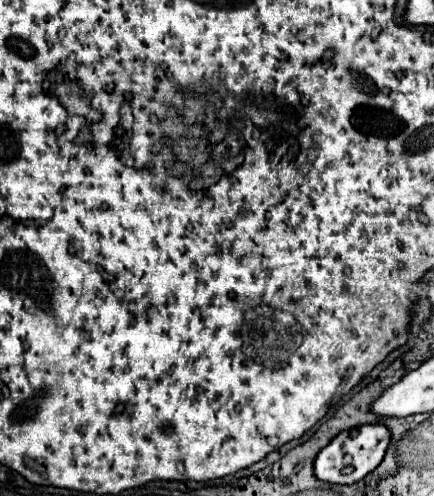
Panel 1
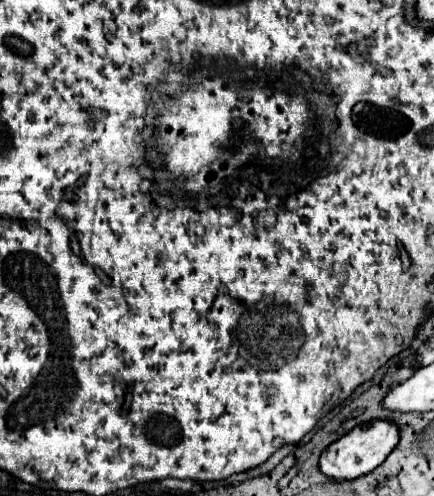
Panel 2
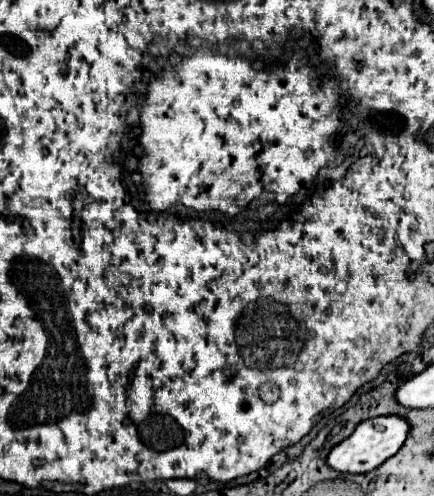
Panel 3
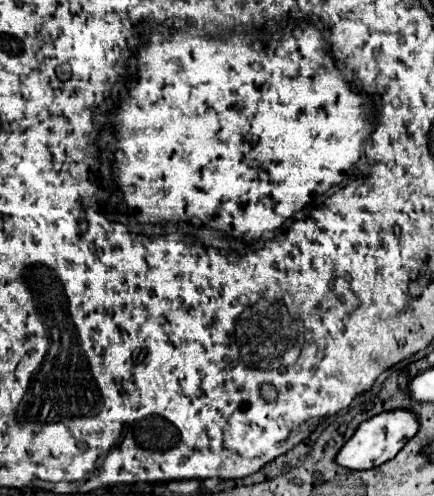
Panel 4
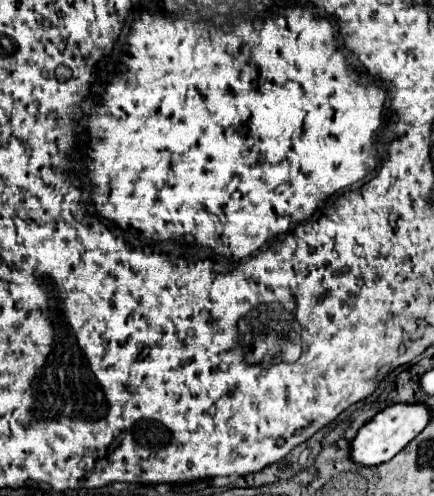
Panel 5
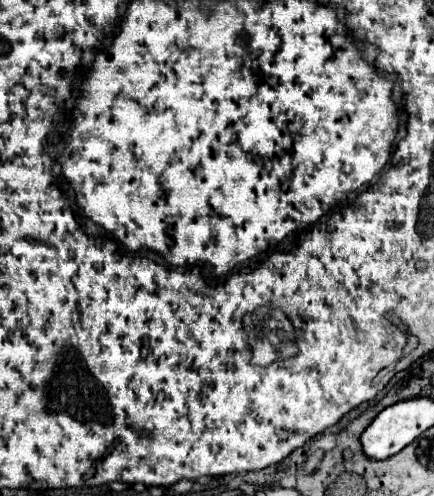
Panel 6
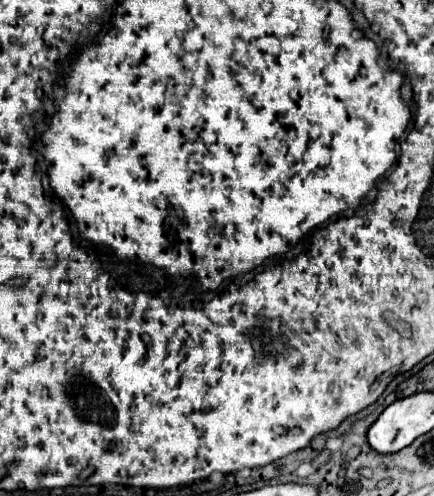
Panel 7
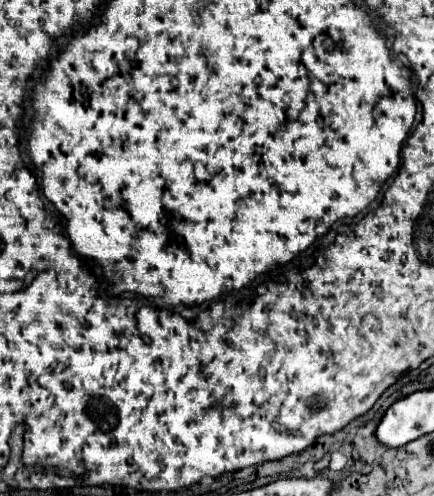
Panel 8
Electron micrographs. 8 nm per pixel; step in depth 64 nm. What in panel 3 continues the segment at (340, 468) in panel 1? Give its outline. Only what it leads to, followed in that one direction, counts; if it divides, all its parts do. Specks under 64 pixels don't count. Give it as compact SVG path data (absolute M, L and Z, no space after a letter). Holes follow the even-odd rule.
M378 416L372 418L368 422L362 422L356 426L356 430L352 432L352 436L348 436L346 440L342 440L340 444L336 444L328 458L326 458L326 466L342 472L342 474L364 474L370 472L374 468L378 468L386 458L394 456L400 446L404 444L406 436L408 436L408 422L400 416Z

